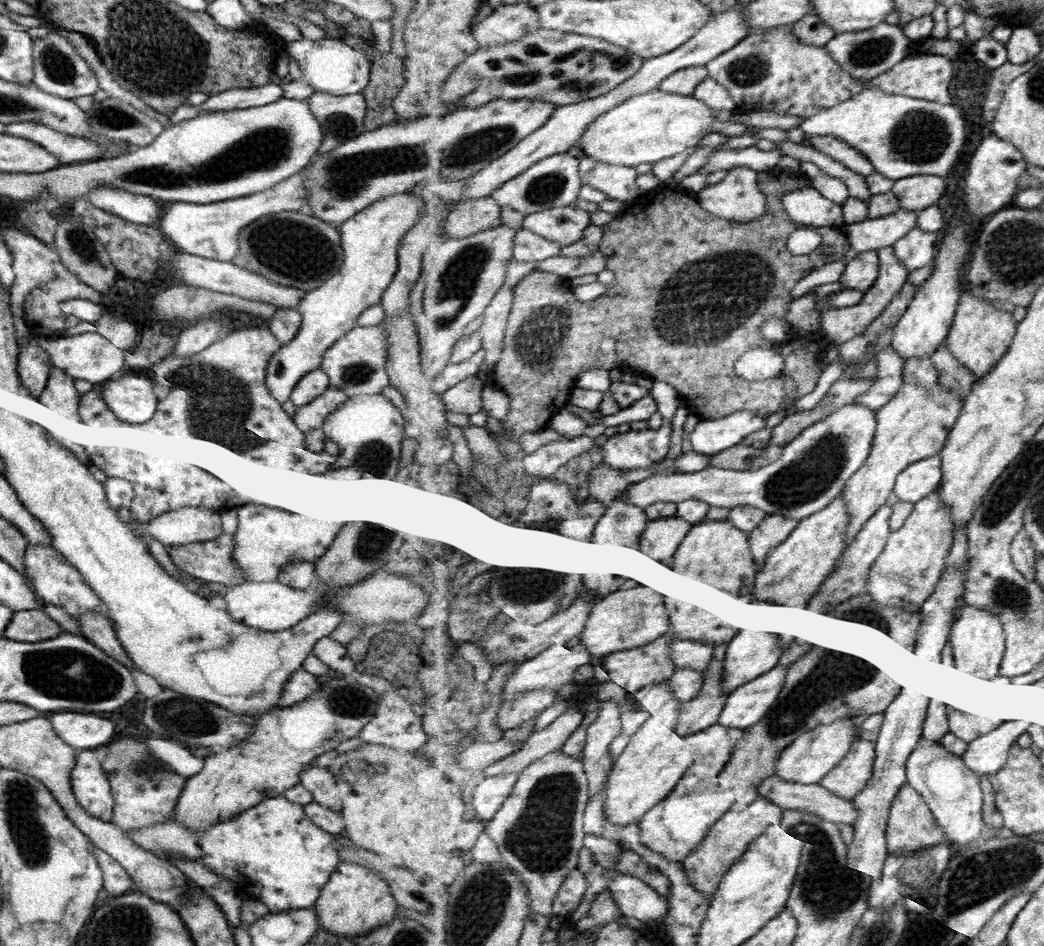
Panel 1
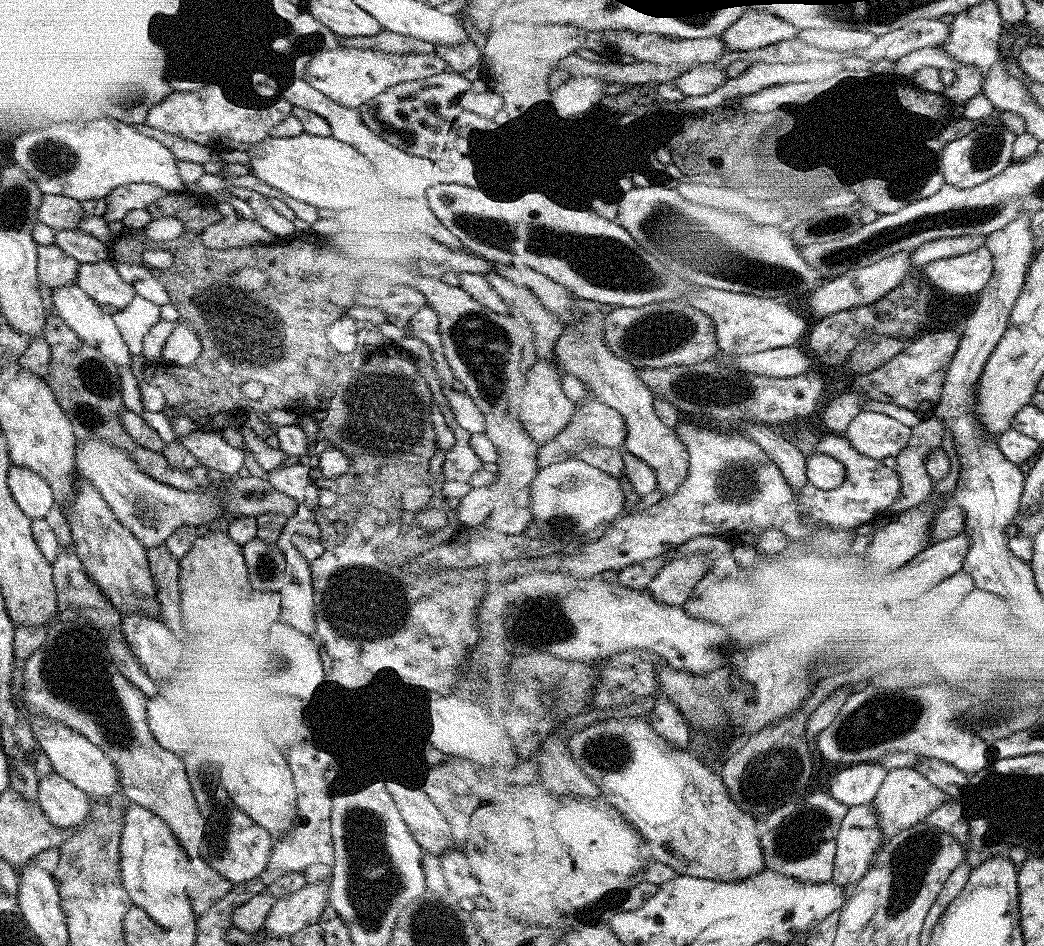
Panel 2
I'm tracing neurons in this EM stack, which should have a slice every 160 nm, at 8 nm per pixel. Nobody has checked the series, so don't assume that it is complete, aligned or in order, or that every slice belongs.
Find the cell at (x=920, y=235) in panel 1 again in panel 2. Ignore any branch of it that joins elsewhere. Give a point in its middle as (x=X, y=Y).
(x=54, y=269)

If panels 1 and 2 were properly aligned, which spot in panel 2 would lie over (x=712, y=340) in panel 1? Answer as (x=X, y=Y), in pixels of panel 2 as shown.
(x=236, y=366)

